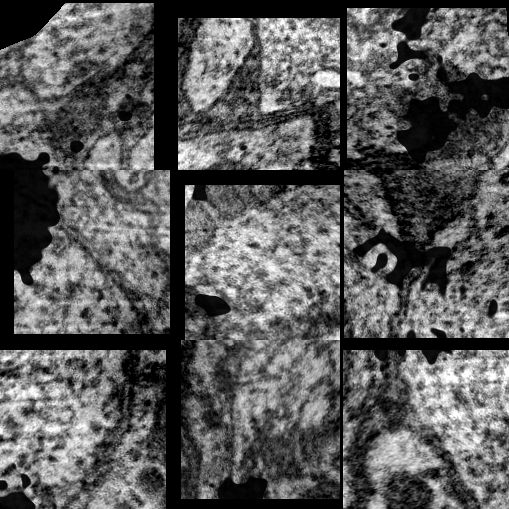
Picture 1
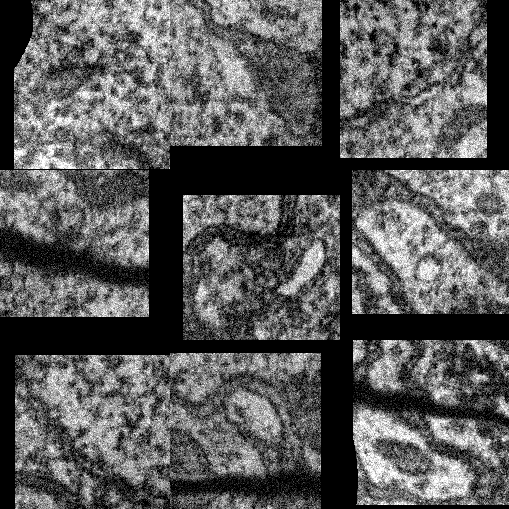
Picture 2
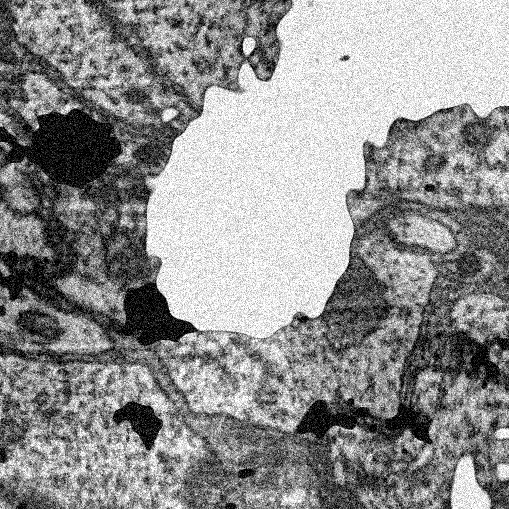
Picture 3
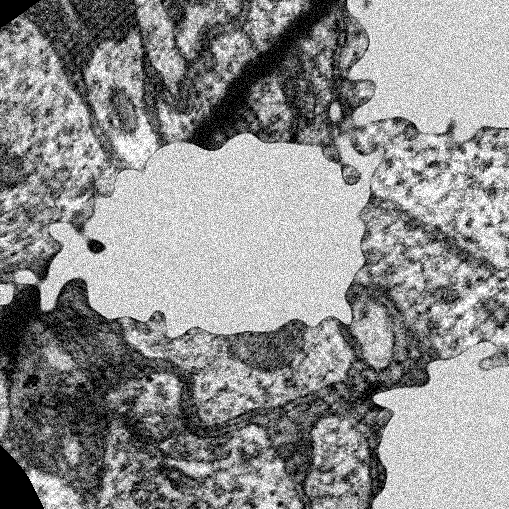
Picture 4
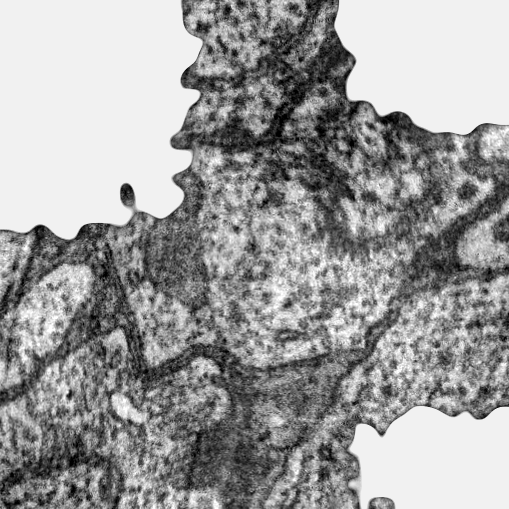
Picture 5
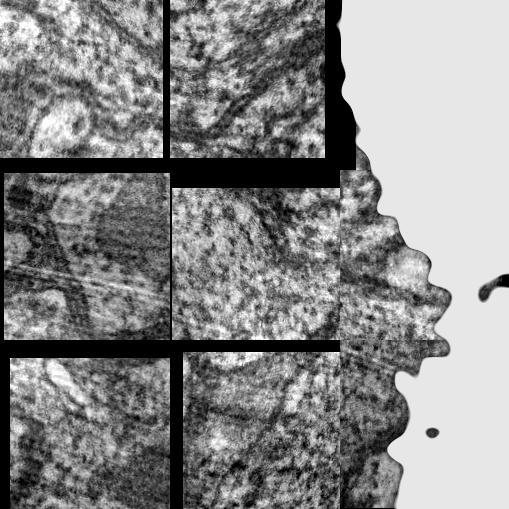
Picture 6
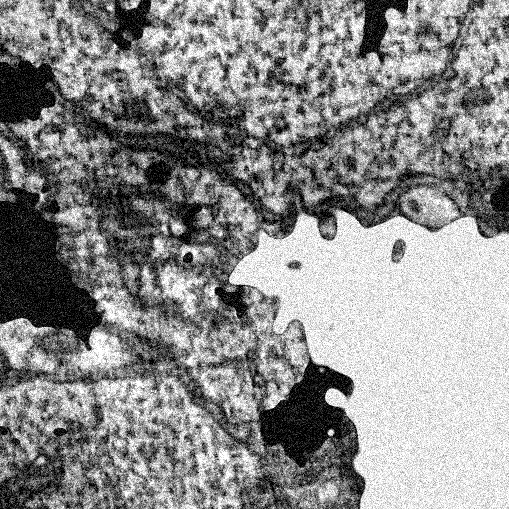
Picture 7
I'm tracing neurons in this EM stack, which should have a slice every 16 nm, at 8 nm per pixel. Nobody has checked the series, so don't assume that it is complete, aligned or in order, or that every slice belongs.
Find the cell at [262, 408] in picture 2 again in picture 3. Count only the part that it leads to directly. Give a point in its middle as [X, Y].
[415, 231]

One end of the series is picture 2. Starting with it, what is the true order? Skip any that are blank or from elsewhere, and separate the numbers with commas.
2, 1, 5, 6, 7, 4, 3

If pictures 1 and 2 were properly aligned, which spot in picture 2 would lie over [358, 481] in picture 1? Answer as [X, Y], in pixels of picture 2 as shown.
[447, 448]

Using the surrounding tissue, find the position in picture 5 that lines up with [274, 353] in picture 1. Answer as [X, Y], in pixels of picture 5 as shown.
[347, 158]

